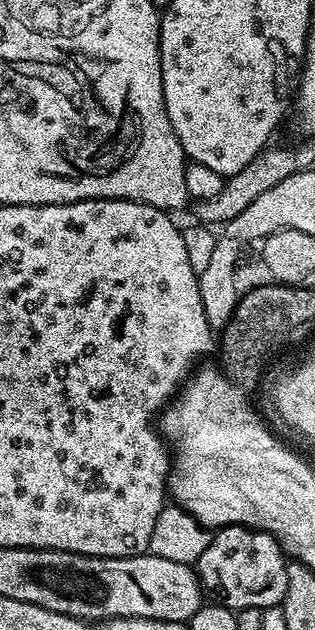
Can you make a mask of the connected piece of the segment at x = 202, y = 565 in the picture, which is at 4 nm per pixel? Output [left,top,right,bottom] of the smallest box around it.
[196,524,288,610]

